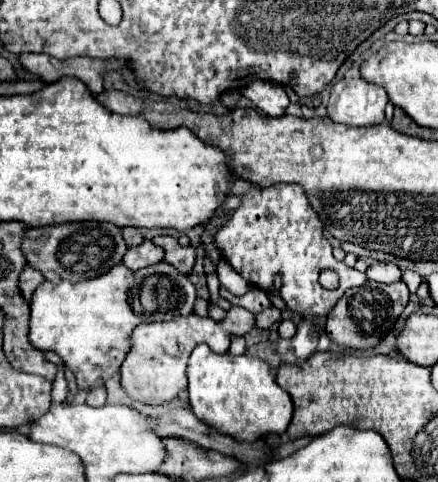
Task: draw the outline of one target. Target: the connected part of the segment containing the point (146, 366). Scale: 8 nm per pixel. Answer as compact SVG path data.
M233 311L233 317L225 317L223 321L213 321L211 317L191 313L189 317L175 317L171 321L135 327L131 337L133 347L121 363L121 387L131 399L141 403L163 405L173 401L185 389L185 367L195 345L209 343L215 353L227 353L231 335L243 337L247 333L247 317L243 315L249 315L249 329L253 329L253 317L247 311Z

